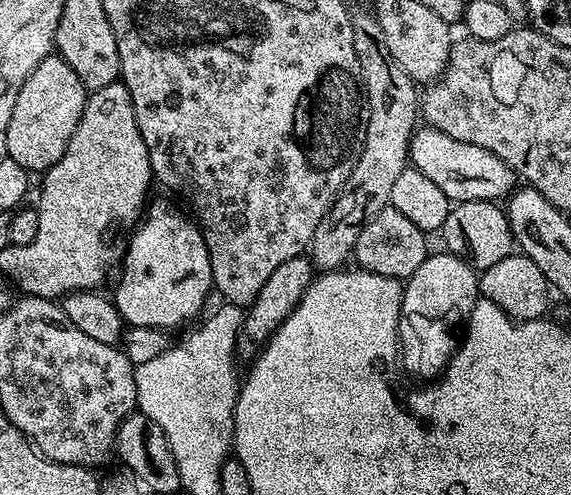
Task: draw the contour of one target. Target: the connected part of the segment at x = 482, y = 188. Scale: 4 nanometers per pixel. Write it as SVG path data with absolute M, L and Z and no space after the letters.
M422 126L410 139L409 163L418 168L426 177L432 178L440 190L452 202L464 200L493 200L502 202L515 191L516 177L508 165L480 146L448 138L440 130Z

